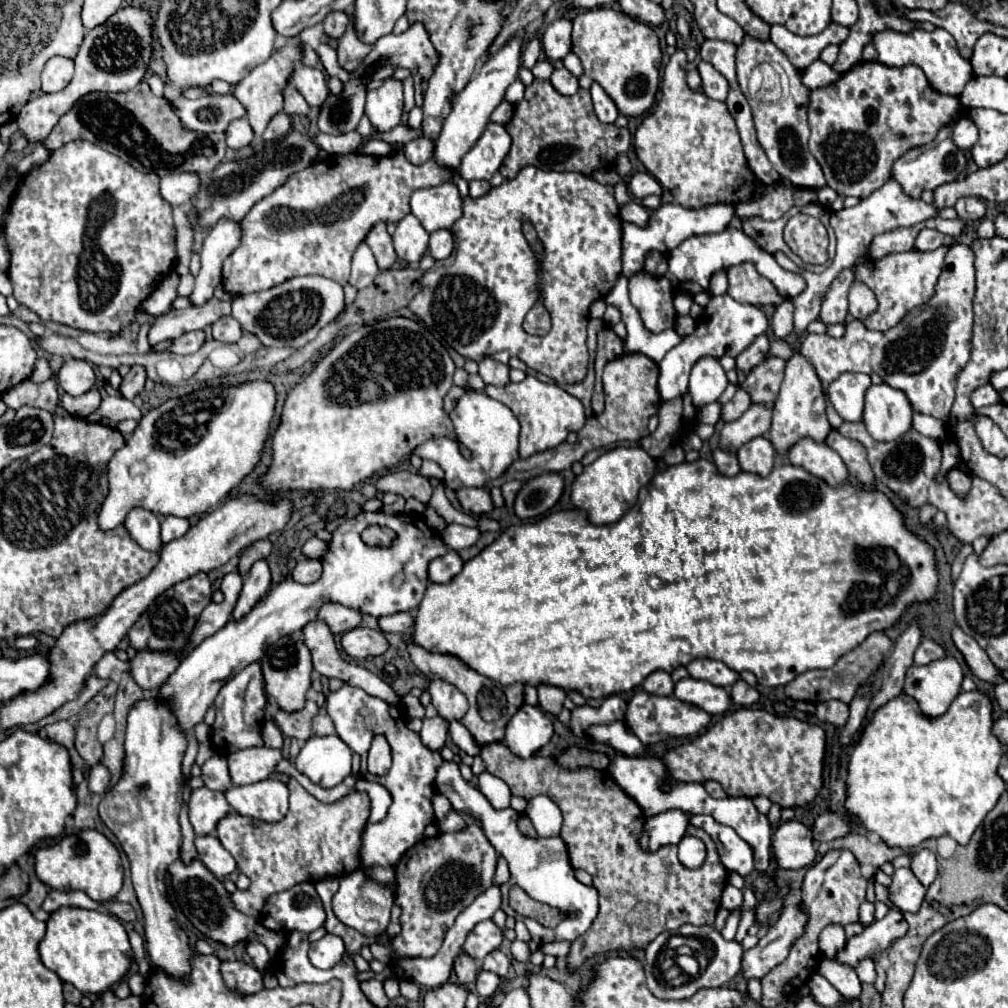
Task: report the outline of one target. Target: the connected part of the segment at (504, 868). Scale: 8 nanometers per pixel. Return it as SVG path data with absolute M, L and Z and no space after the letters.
M500 857L500 859L498 859L498 867L496 867L496 875L494 875L494 883L496 883L496 885L502 885L502 883L508 881L508 877L510 877L510 873L508 873L508 863L506 863L504 857Z

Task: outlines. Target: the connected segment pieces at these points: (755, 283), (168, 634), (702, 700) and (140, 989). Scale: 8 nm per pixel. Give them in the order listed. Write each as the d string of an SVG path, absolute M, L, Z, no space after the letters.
M740 263L726 269L728 275L728 295L740 303L750 305L780 305L784 297L778 289L762 277L752 263Z
M198 573L198 575L194 575L194 577L186 579L186 581L170 587L132 625L132 629L128 631L130 645L136 651L142 651L142 649L180 651L184 647L184 643L186 643L196 619L200 617L202 609L212 601L210 595L212 595L212 587L210 587L210 581L208 581L206 573Z
M686 677L676 683L674 697L704 709L708 715L724 715L730 707L730 695L726 689L692 677Z
M136 972L128 978L128 985L131 994L141 996L145 989L145 979Z

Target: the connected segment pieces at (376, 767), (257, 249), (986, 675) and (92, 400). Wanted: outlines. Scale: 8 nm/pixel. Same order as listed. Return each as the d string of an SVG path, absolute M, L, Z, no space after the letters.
M374 735L374 739L372 739L372 745L370 745L370 751L368 751L368 771L372 773L372 775L384 775L386 771L382 769L384 765L382 765L382 761L386 759L386 757L382 757L382 751L380 751L380 747L382 745L388 745L384 739L380 741L380 735Z
M402 151L386 157L372 157L364 153L328 155L326 159L308 165L306 169L290 175L284 185L260 199L250 213L242 219L244 239L240 247L224 261L222 283L230 293L246 295L264 291L298 275L322 275L340 285L348 283L350 261L356 247L366 239L368 231L378 223L398 223L410 213L410 195L420 187L440 183L454 183L454 169L428 159L422 165L412 165Z
M958 625L952 627L952 641L956 645L956 649L964 655L964 661L966 665L970 667L970 671L978 677L978 679L984 679L988 683L1000 683L1004 681L998 673L998 669L992 665L992 661L988 659L986 651L970 637L966 635Z
M92 389L88 393L84 393L82 397L72 397L72 395L64 395L62 397L62 409L68 411L70 415L86 417L86 415L94 413L98 407L100 407L100 393L98 393L98 389Z

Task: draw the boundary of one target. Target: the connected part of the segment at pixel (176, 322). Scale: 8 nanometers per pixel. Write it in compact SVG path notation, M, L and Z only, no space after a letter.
M216 297L208 299L204 305L190 305L188 309L170 309L168 313L160 315L150 327L148 341L150 345L156 345L164 339L178 339L188 331L212 325L224 315L230 315L230 303L220 301Z

